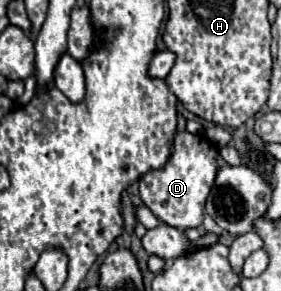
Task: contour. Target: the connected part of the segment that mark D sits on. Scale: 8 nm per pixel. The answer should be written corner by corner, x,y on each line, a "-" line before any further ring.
178,132
174,138
172,158
166,162
162,170
152,170
144,178
140,178
140,196
142,202
152,210
156,218
172,228
196,228
203,221
208,192
214,184
218,164
216,164
216,148
210,140
190,132

